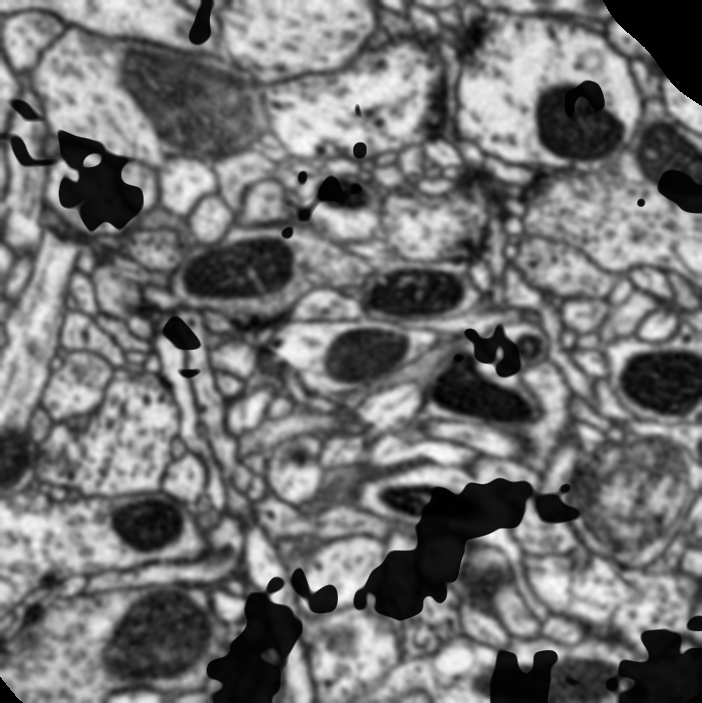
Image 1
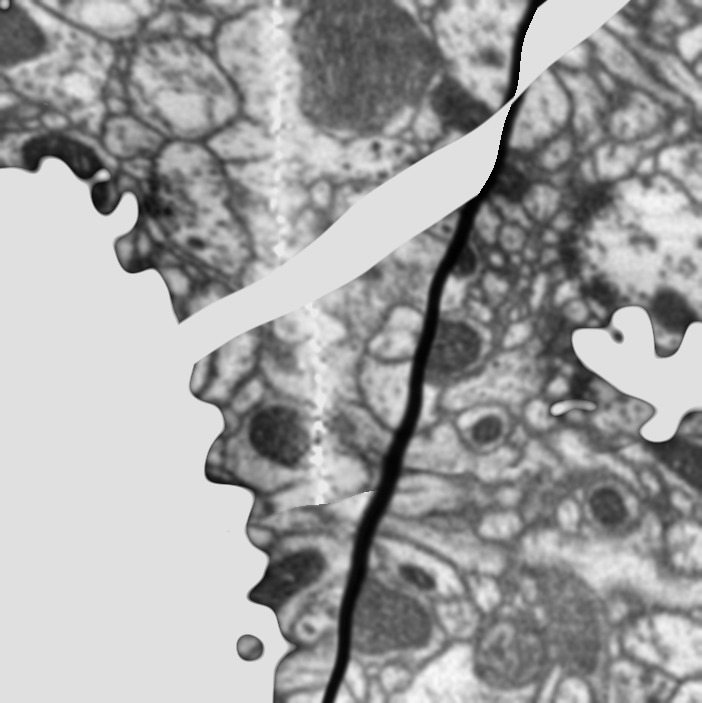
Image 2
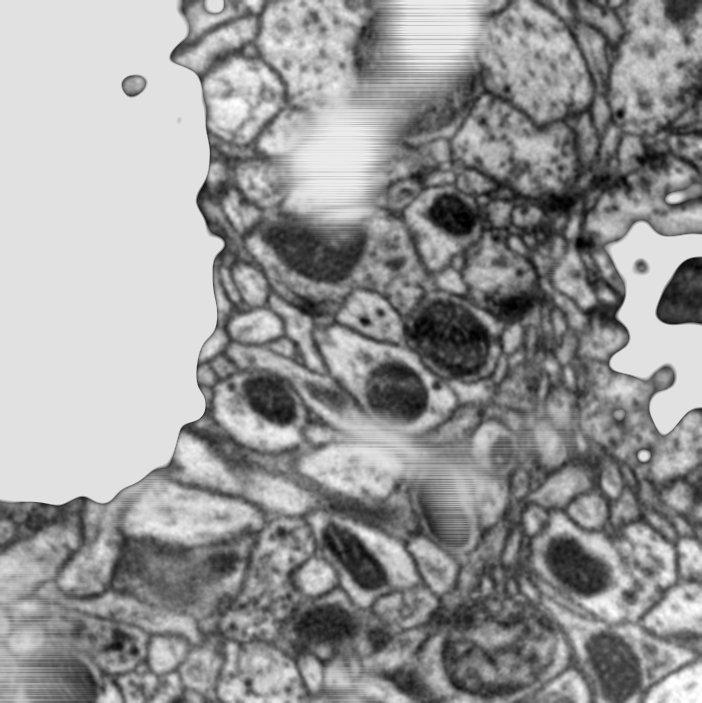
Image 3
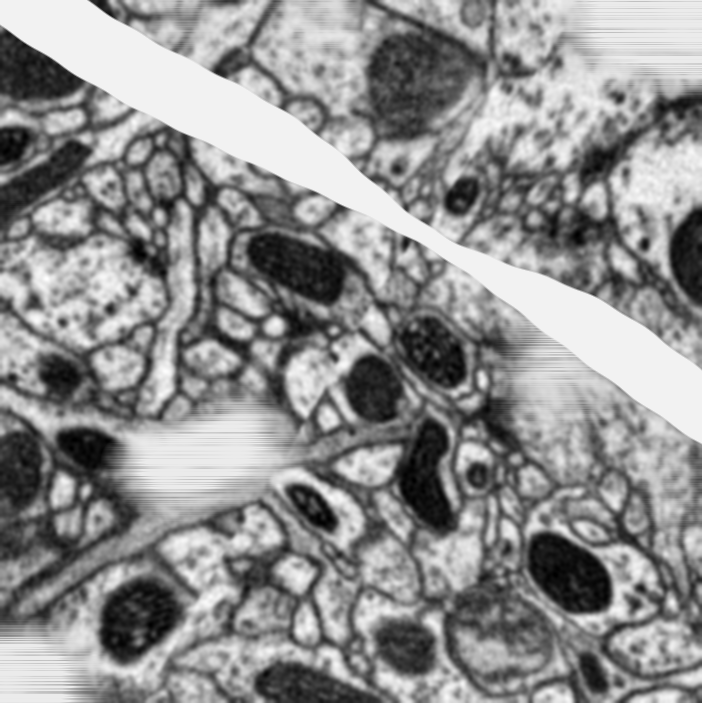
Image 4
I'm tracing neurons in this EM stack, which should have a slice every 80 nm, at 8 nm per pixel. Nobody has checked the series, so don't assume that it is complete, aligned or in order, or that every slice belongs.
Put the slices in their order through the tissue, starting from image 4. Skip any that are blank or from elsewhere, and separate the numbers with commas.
4, 1, 3, 2

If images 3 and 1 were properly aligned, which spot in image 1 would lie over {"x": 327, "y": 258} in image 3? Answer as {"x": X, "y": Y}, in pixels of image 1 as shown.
{"x": 263, "y": 272}

